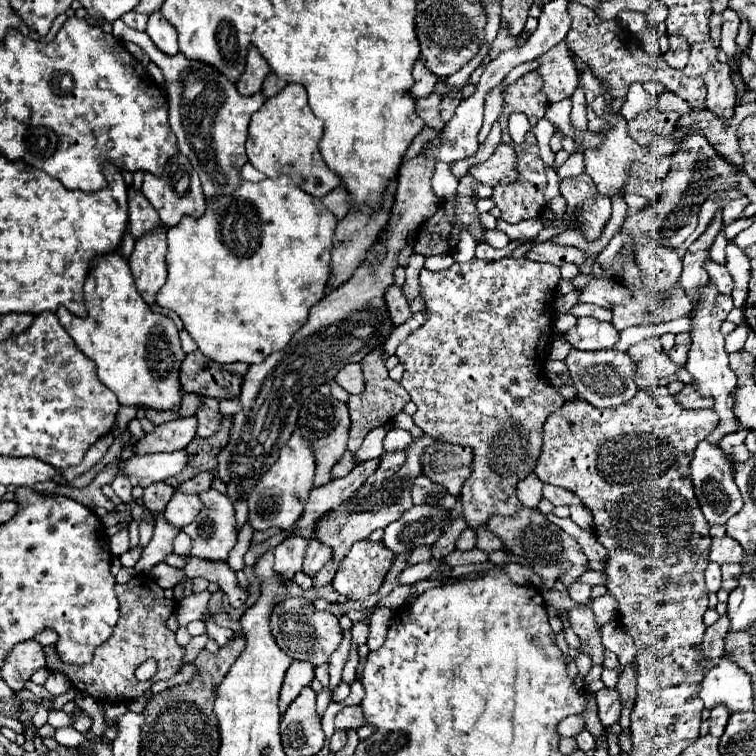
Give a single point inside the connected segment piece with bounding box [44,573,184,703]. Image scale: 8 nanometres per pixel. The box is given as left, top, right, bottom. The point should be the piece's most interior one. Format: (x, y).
(141, 633)

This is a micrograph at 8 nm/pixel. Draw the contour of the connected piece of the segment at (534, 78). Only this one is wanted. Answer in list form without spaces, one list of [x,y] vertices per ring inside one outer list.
[[[526,73],[516,83],[504,89],[502,93],[502,113],[498,117],[498,125],[502,127],[502,143],[512,143],[508,137],[508,117],[514,111],[522,111],[530,123],[536,123],[540,117],[544,117],[544,111],[548,107],[546,95],[540,91],[542,79],[538,73]]]

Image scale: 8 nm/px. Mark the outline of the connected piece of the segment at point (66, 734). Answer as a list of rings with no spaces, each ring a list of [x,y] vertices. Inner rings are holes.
[[[72,727],[56,729],[54,739],[56,739],[60,745],[64,745],[64,747],[78,747],[78,745],[82,745],[82,743],[88,741],[88,737],[86,737],[84,733],[80,733],[80,731],[72,729]]]

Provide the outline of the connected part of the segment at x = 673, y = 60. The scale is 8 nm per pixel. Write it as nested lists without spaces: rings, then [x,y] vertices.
[[[670,35],[668,39],[670,39],[670,49],[668,49],[668,53],[664,53],[666,63],[674,69],[684,69],[688,63],[688,53],[690,53],[686,39],[682,39],[678,35]]]

